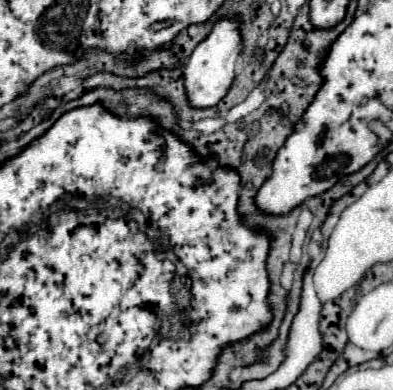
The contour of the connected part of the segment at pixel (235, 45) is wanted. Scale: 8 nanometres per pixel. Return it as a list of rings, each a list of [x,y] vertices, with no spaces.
[[[217,21],[211,35],[195,47],[187,65],[183,67],[183,85],[193,109],[215,107],[229,91],[235,77],[235,59],[241,55],[241,33],[231,21]]]

